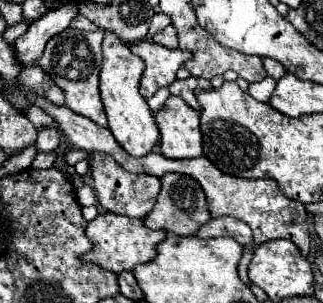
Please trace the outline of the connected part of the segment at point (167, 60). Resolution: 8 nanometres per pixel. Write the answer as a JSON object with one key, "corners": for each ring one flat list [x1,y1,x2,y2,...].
{"corners":[[140,41,130,45,130,49,144,59,146,69,140,81,140,95,152,97,158,89,168,87,176,79,176,71,192,57,188,51,166,49,152,41]]}

